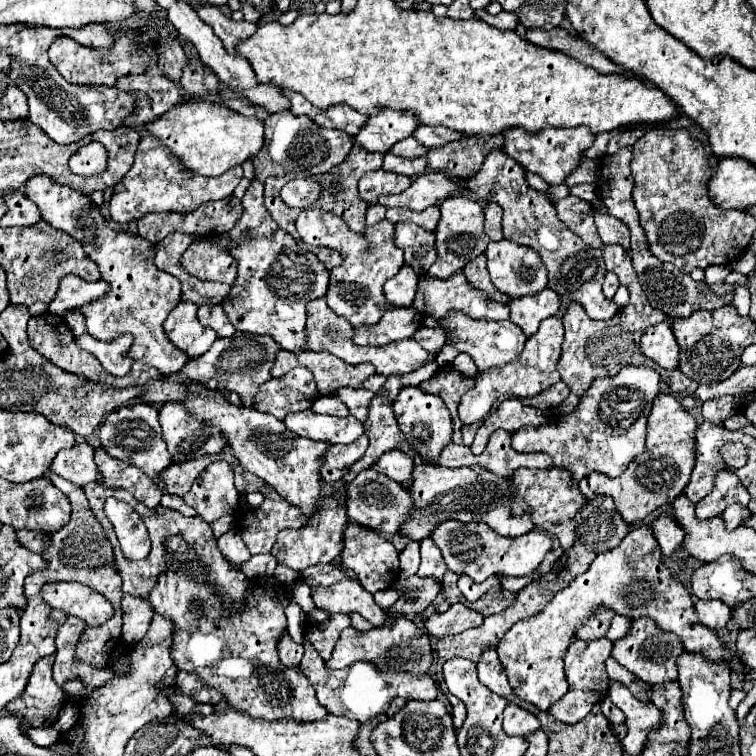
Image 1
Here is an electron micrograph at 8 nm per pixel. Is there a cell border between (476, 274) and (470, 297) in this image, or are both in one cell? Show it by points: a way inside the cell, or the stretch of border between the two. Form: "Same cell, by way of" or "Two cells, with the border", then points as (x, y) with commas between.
Two cells, with the border (463, 270), (471, 286), (486, 292), (487, 296), (496, 303), (508, 304)

